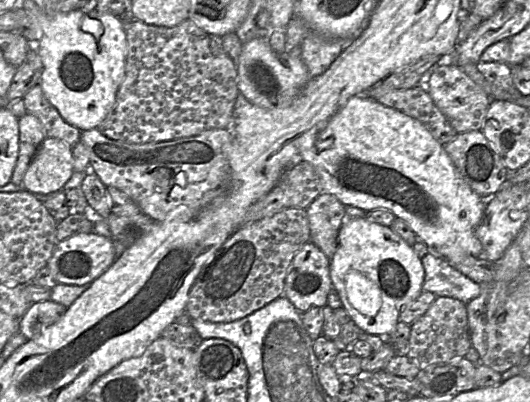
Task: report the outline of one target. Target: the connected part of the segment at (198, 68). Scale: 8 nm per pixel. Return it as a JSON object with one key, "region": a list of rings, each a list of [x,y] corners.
{"region":[[[190,18],[173,27],[156,26],[139,20],[128,23],[125,77],[115,104],[98,127],[99,131],[110,139],[132,144],[169,141],[217,128],[232,132],[233,111],[240,92],[236,64],[228,55],[215,56],[211,53],[210,36]]]}

